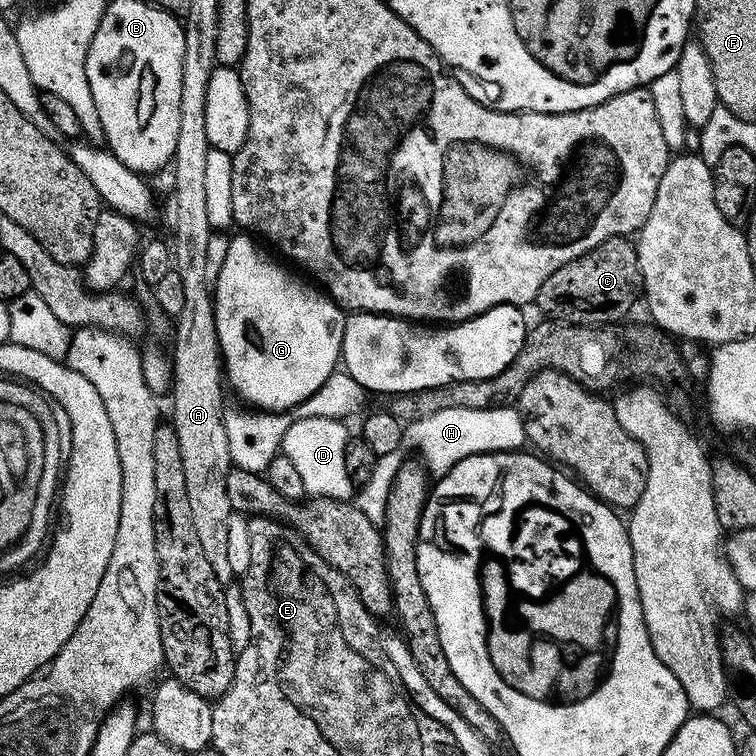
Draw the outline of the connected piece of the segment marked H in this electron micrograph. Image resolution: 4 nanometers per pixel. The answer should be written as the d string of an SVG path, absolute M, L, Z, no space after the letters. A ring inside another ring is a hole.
M458 407L438 410L426 418L409 421L404 427L401 447L406 450L419 448L421 461L427 471L433 477L439 478L449 472L462 458L475 455L477 448L483 448L485 452L515 451L521 449L526 441L524 420L517 407L496 407L486 410Z

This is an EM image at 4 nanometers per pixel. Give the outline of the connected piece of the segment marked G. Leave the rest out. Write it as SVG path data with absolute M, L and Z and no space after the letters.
M233 235L228 241L226 262L222 262L214 285L222 368L230 388L232 383L233 390L241 397L236 396L245 405L265 412L286 412L314 395L332 372L337 371L346 312L331 296L322 294L319 287L303 284L298 277L284 272L283 266L275 264L251 235L236 235L240 236Z

